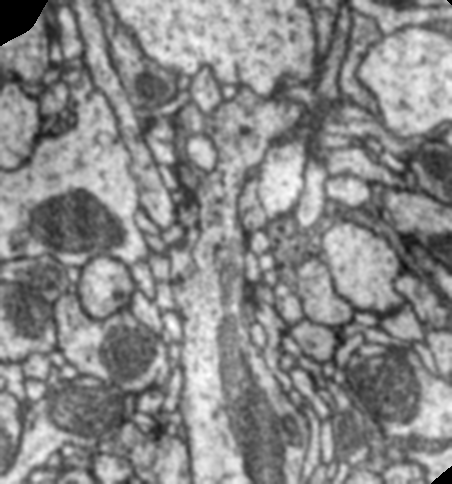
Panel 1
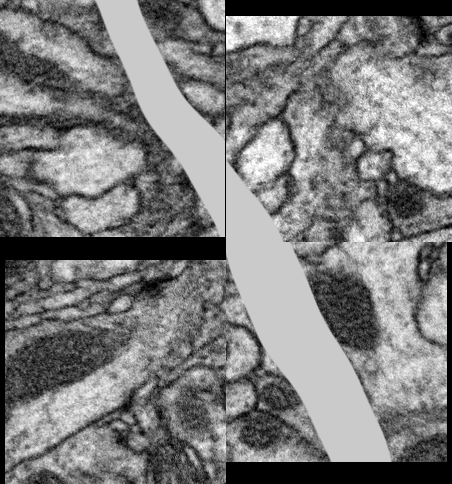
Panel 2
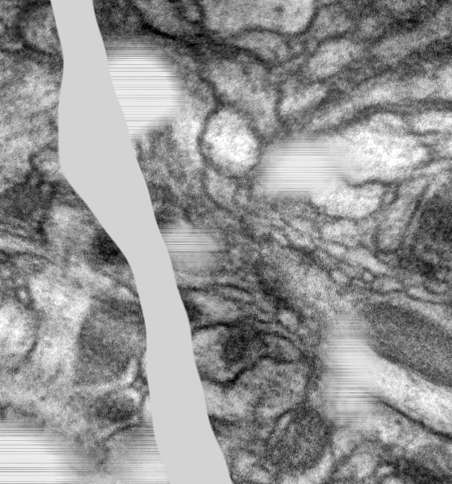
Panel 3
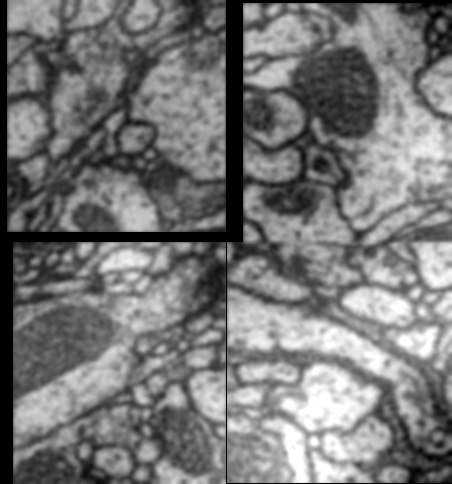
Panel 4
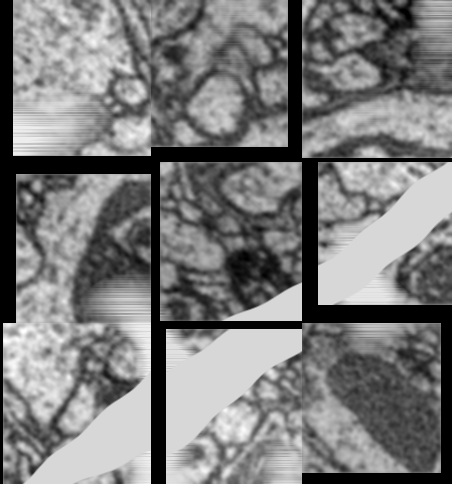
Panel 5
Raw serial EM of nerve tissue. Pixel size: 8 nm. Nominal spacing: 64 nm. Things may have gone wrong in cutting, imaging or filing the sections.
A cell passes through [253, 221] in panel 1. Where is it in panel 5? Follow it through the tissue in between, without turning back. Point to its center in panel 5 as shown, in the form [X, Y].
[185, 137]

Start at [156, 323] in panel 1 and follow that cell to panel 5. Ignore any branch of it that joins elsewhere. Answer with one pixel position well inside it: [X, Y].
[267, 390]

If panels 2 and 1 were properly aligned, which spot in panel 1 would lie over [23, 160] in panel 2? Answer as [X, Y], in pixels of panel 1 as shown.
[407, 318]

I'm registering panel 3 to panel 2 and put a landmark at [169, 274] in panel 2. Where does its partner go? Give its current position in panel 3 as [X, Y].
[289, 242]

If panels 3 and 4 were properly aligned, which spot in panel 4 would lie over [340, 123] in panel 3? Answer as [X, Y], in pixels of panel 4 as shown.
[371, 373]

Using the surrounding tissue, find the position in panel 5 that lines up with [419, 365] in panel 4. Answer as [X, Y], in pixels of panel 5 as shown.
[269, 114]

